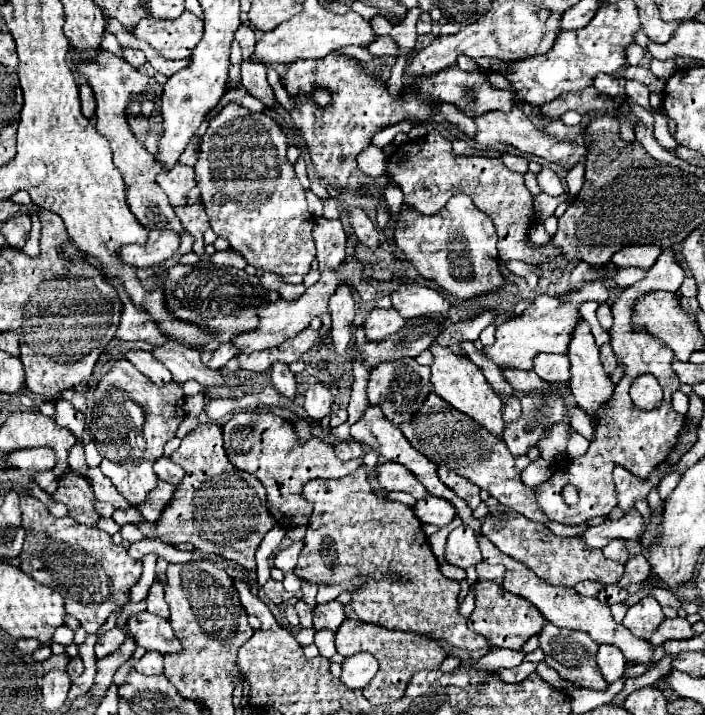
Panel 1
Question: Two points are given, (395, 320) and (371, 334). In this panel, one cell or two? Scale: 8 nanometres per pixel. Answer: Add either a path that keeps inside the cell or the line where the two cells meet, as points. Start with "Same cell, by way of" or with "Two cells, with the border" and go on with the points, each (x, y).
Same cell, by way of (394, 325)

